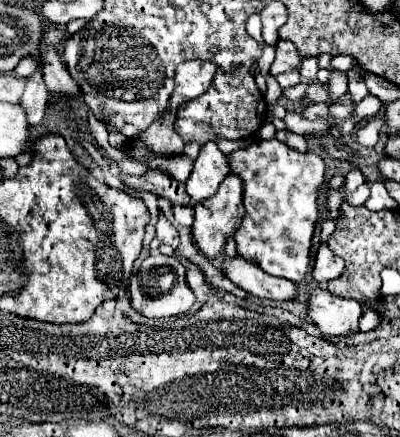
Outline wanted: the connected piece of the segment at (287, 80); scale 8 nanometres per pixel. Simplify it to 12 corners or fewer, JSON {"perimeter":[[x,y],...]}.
{"perimeter":[[297,70],[277,74],[281,88],[295,86],[301,82]]}

